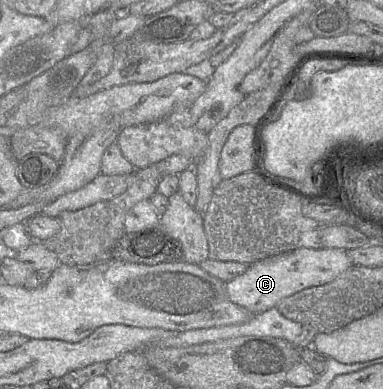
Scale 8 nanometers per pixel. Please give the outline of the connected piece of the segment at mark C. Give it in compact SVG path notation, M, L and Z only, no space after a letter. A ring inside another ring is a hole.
M297 248L249 264L246 272L225 283L226 292L233 303L257 314L303 289L331 282L351 265L347 250L342 248Z

